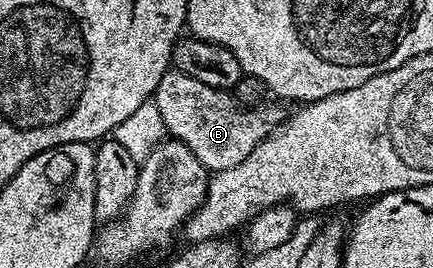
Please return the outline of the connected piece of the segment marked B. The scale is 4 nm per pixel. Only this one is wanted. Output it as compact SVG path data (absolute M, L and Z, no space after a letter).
M168 69L165 76L161 76L161 84L157 84L153 101L157 104L157 112L161 112L163 129L174 141L183 142L201 160L203 167L208 172L224 170L225 168L237 168L257 144L266 140L276 125L277 119L264 108L248 108L240 106L234 97L226 90L218 90L209 84L201 84L201 80L193 80L193 76L185 76L177 69Z

